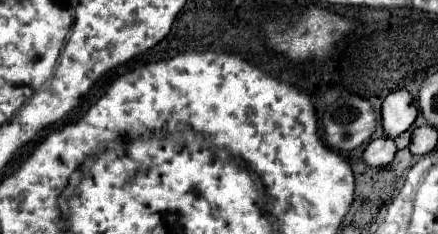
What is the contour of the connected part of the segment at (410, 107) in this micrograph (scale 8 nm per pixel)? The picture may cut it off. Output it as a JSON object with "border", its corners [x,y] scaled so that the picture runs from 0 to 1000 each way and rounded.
{"border":[[[929,385],[893,393],[870,453],[870,504],[874,547],[884,581],[906,590],[916,564],[925,564],[952,504],[952,444],[947,419]]]}

